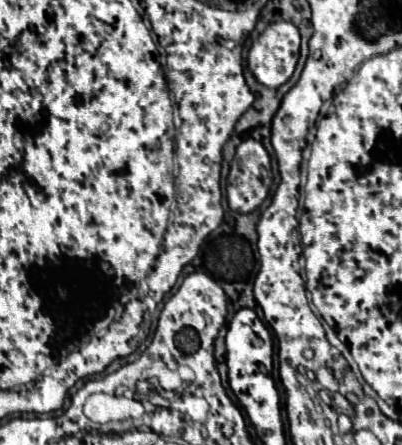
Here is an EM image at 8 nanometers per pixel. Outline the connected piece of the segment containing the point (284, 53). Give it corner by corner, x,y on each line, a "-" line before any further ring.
289,21
271,23
251,47
249,71
265,87
281,87
295,71
299,59
299,29

